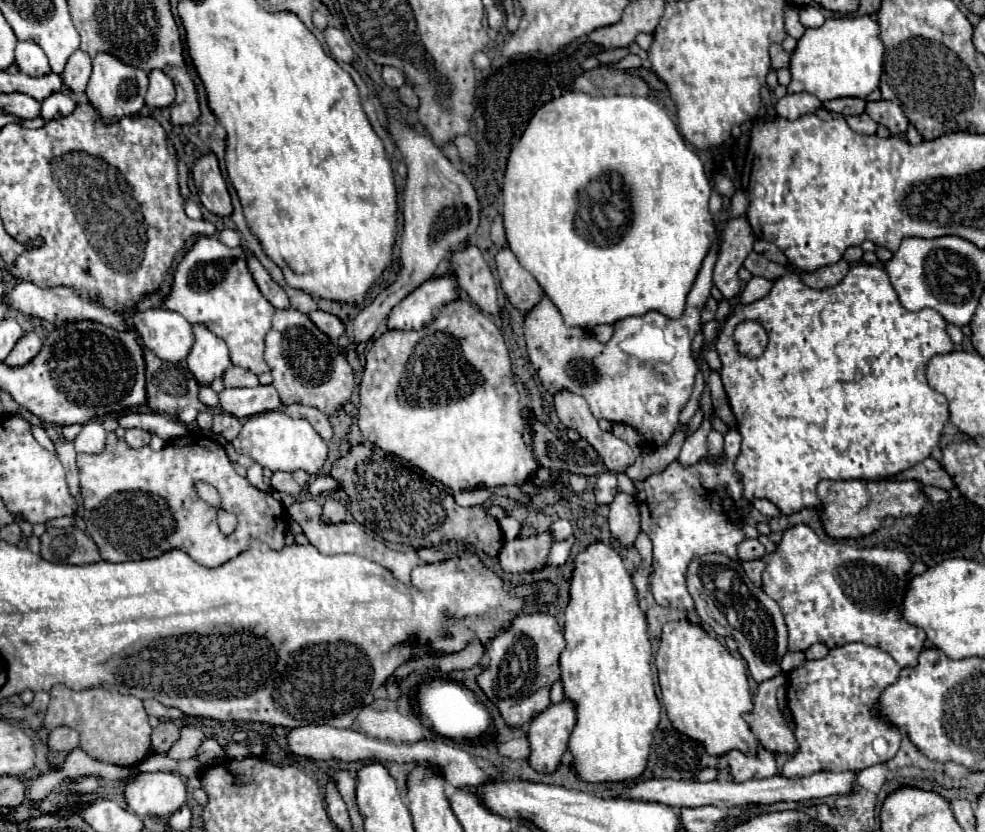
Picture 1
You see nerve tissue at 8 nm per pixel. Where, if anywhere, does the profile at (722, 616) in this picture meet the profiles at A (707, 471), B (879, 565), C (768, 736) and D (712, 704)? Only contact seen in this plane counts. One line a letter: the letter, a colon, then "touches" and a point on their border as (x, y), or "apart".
A: touches (688, 566)
B: touches (781, 614)
C: touches (768, 678)
D: touches (746, 666)

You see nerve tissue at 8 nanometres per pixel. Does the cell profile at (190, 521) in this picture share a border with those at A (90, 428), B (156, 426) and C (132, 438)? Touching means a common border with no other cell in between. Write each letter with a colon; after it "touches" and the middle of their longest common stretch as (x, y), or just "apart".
A: touches (99, 451)
B: touches (178, 438)
C: touches (133, 446)

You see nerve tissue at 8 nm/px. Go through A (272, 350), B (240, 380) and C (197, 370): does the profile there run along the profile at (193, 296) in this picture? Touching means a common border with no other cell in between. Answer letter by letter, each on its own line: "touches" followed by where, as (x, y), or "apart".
A: touches (264, 342)
B: touches (246, 368)
C: touches (217, 336)

